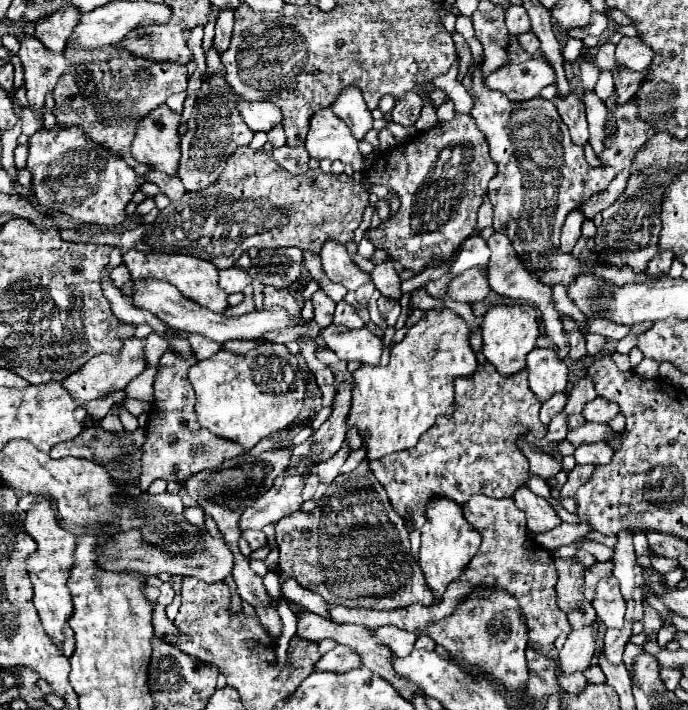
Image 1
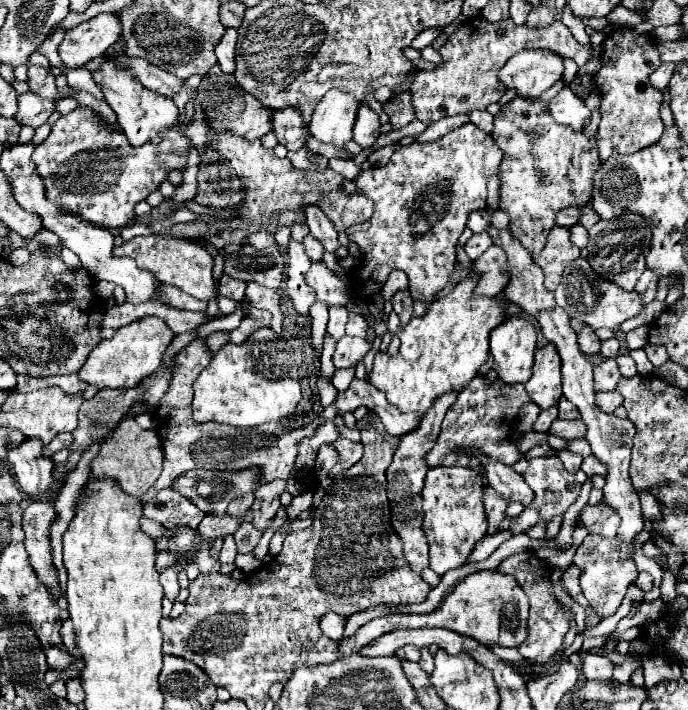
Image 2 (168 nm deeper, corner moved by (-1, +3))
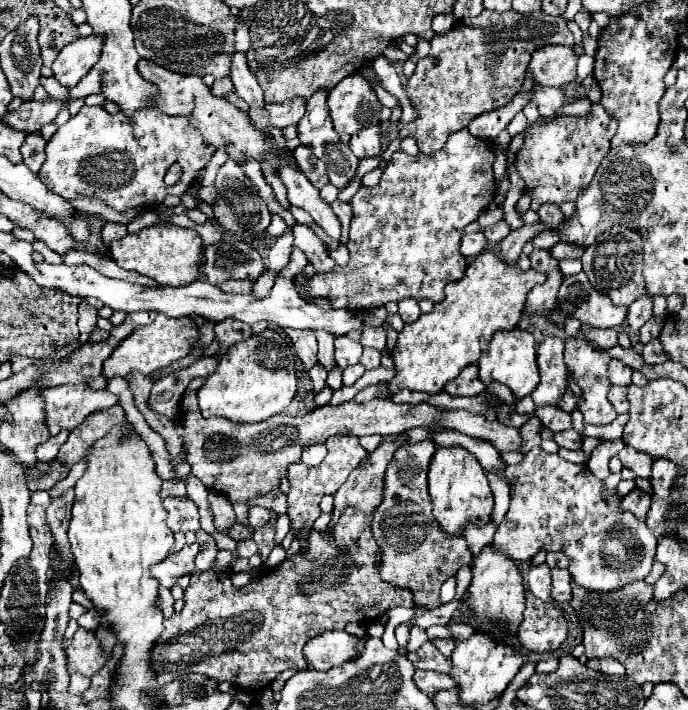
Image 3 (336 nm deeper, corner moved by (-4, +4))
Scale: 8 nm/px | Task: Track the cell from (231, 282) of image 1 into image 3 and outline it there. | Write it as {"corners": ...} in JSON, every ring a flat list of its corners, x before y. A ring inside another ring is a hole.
{"corners":[[226,281,220,287,226,293,250,293,252,291,252,283,250,281]]}

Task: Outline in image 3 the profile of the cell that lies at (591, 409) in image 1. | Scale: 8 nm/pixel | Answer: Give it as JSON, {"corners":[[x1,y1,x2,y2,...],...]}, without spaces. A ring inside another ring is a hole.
{"corners":[[610,387,610,395,608,395,610,403,614,405,616,413,628,413,628,401,626,401,626,387]]}

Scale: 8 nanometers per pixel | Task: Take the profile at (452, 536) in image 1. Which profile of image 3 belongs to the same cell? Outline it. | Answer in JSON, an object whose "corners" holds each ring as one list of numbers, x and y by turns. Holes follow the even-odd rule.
{"corners":[[438,447,428,471,432,513,440,525,440,531,446,535,462,535,462,531,474,523,482,527,490,523,490,515,494,509,494,495,490,489,490,481,478,459,470,455,462,447]]}

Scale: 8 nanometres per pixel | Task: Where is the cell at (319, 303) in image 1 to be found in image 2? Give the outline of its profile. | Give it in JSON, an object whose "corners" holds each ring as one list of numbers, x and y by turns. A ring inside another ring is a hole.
{"corners":[[323,260,311,264,305,280,317,292,317,300,327,302,329,306,345,306,351,300,347,282,339,278]]}

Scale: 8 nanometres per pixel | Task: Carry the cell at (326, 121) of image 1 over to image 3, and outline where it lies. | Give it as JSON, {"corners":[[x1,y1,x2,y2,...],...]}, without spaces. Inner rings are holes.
{"corners":[[360,73,344,77,338,87,330,91,328,109,334,129,340,135,354,135,380,121,380,101]]}

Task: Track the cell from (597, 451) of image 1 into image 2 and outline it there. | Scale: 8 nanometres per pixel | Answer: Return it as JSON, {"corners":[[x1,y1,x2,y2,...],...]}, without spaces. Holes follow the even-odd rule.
{"corners":[[577,438,577,440,571,440,567,442,567,450,573,452,573,454,581,454,581,456,591,456,591,448,587,444,585,438]]}

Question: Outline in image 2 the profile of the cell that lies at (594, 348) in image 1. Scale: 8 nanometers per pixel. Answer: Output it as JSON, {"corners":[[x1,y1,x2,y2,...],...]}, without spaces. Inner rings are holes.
{"corners":[[611,338,611,340,603,340,603,346,601,346,601,356,605,358,617,358,621,352,621,342,617,338]]}

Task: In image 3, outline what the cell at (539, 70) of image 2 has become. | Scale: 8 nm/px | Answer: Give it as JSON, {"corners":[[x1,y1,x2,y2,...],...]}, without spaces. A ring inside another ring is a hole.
{"corners":[[548,45,534,51,530,59,530,71,534,83,560,87,562,83,574,81,576,77,576,53,572,47,562,45]]}

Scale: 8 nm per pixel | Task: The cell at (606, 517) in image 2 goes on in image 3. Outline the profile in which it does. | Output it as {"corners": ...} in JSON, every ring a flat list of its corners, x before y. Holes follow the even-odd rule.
{"corners":[[642,489,630,491,620,501,620,511,630,511,636,519,646,519,646,513,650,509,650,495]]}

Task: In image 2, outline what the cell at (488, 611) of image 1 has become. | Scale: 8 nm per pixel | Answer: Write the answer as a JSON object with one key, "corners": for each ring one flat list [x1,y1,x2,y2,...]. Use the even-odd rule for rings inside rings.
{"corners":[[479,570,479,572,469,574,465,580,461,580,447,594,443,604,437,610,433,610,431,614,393,614,393,616,371,620,365,626,361,626,353,636,349,636,349,638,343,636,339,640,339,652,341,652,341,656,351,656,391,630,423,628,423,626,451,628,451,630,471,636,477,642,487,644,487,646,497,644,497,646,517,648,527,638,527,616,529,616,529,600,513,576,493,572,493,570]]}

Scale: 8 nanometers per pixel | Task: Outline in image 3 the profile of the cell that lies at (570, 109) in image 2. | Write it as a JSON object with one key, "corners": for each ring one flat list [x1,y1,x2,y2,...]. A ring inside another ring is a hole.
{"corners":[[542,87,536,93,536,105,542,117,554,117,556,111,564,105,564,93,560,89,546,89]]}

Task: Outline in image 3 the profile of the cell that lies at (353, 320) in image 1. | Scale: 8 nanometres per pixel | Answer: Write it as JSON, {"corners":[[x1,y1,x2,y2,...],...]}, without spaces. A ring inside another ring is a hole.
{"corners":[[362,327,362,337,360,337,362,347,374,347,382,351,386,347,386,333,382,327]]}

